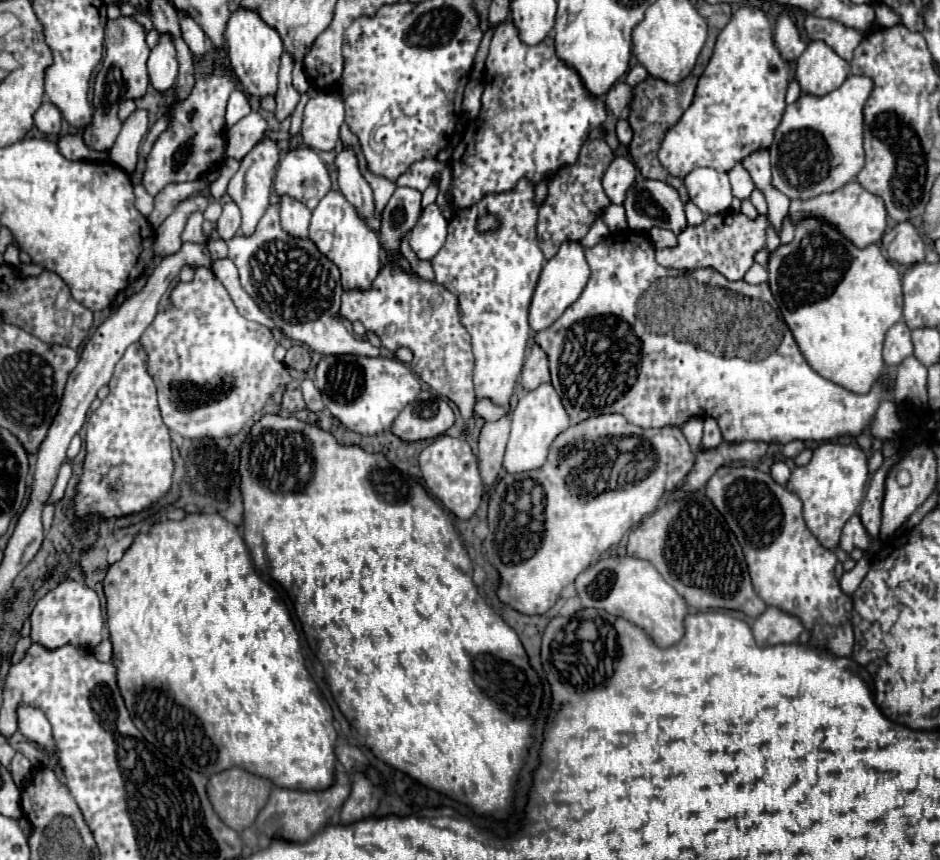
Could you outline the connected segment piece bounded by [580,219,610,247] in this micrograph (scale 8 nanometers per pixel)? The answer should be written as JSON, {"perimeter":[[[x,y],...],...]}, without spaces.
{"perimeter":[[[598,219],[598,221],[590,227],[590,231],[586,233],[586,237],[580,239],[580,243],[582,243],[582,247],[594,247],[594,245],[600,243],[608,233],[610,233],[608,225],[606,225],[602,219]]]}

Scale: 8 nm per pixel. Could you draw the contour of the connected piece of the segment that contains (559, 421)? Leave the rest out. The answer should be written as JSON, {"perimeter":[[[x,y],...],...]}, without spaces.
{"perimeter":[[[550,383],[526,393],[512,411],[512,431],[504,455],[504,469],[508,473],[522,473],[528,469],[538,469],[550,451],[554,439],[570,427],[570,419],[562,407],[562,401]]]}

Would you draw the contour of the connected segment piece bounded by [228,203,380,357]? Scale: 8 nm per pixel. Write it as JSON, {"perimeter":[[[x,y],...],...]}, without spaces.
{"perimeter":[[[280,205],[266,209],[256,231],[248,237],[232,237],[228,241],[228,257],[240,271],[244,291],[274,319],[274,323],[290,337],[322,355],[364,355],[380,357],[380,349],[354,337],[340,317],[340,271],[324,257],[310,239],[294,239],[280,225]]]}

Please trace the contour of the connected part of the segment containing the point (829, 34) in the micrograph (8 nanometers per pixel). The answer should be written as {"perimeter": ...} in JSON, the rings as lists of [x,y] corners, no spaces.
{"perimeter":[[[806,17],[804,31],[808,35],[808,41],[824,41],[828,47],[832,47],[848,63],[852,61],[854,49],[862,41],[862,35],[858,31],[854,31],[838,21],[832,21],[832,19]]]}

